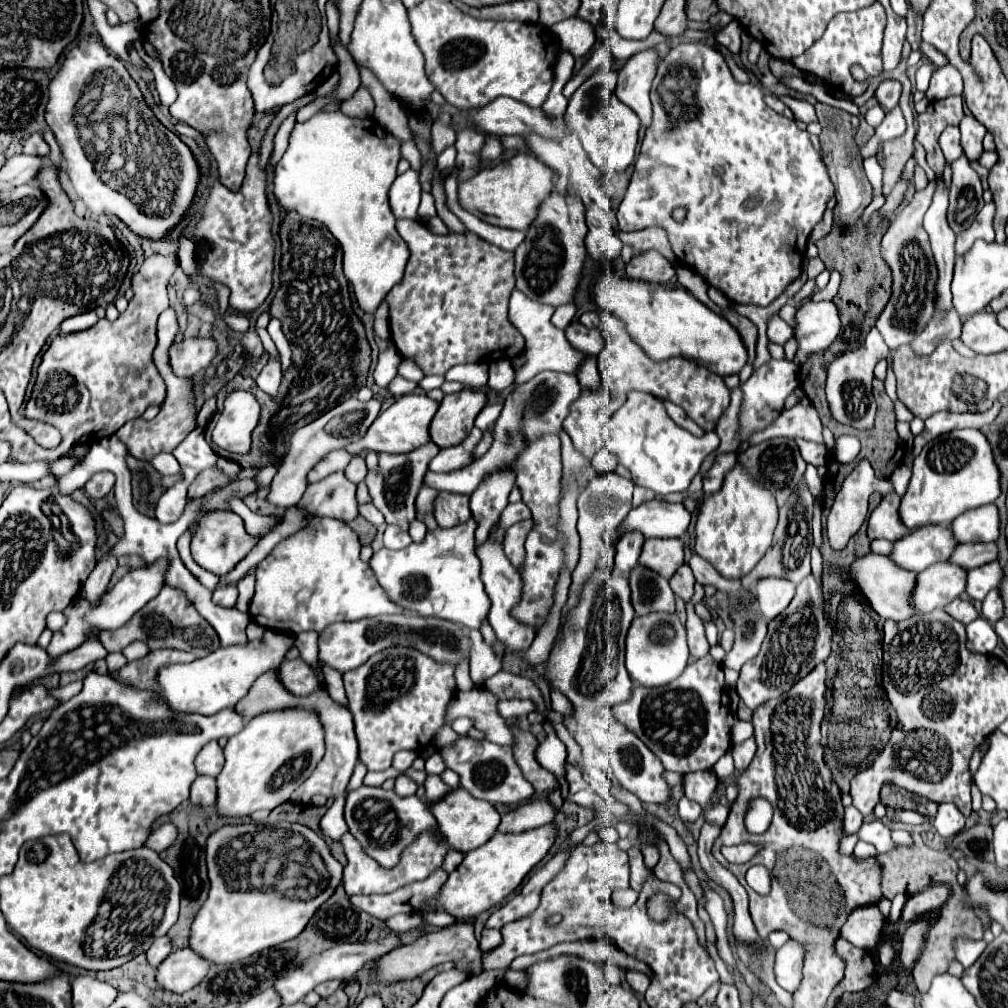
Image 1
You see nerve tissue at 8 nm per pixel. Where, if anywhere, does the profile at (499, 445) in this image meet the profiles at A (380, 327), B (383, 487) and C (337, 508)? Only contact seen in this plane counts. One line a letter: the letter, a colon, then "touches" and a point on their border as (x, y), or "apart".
A: apart
B: touches (423, 477)
C: apart

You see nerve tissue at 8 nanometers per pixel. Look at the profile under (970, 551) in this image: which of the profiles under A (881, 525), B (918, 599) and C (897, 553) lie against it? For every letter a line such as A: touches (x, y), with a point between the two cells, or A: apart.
A: apart
B: touches (956, 565)
C: touches (951, 551)

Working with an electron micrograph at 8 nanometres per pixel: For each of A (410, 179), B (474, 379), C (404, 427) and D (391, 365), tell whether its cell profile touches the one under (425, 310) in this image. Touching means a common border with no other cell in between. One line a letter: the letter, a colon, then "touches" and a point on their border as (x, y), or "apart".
A: touches (407, 218)
B: touches (466, 363)
C: apart
D: touches (397, 350)

